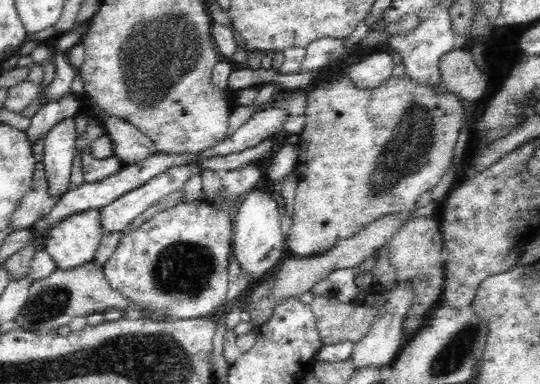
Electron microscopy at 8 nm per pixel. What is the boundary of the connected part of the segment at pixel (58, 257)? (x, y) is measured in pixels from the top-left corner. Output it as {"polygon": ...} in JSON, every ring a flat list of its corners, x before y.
{"polygon":[[99,211,72,213,49,231,43,249,53,258,57,269,72,270,95,257,104,237]]}

